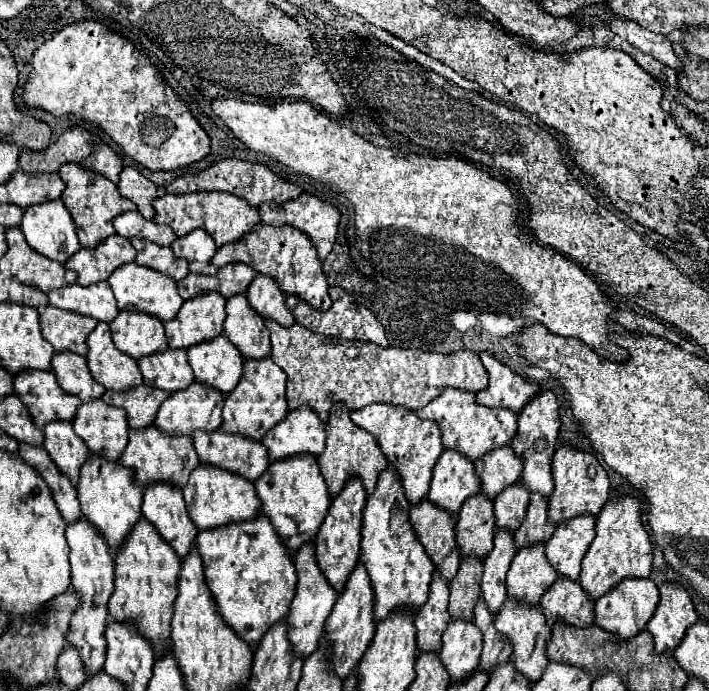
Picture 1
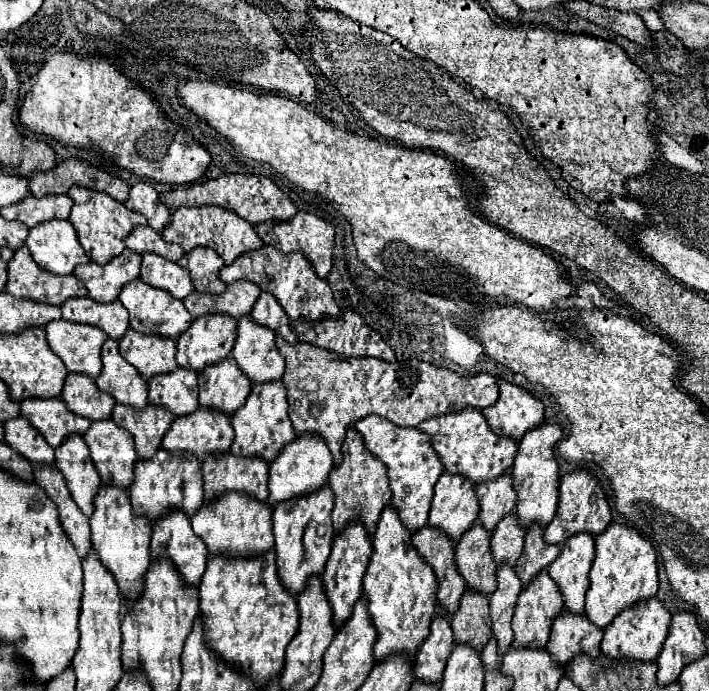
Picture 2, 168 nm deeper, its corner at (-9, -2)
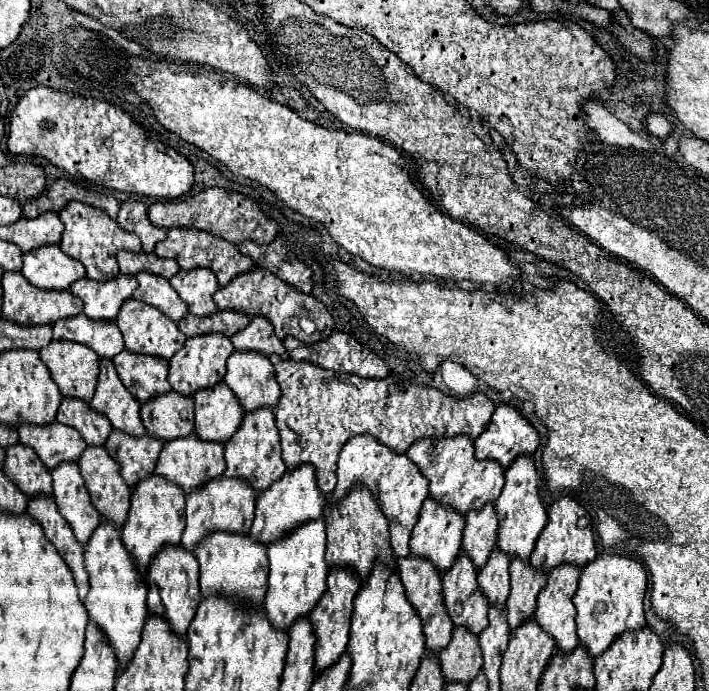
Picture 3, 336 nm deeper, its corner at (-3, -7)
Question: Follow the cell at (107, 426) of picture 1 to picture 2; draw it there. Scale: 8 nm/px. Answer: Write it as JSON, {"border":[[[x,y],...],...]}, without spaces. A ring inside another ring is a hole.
{"border":[[[105,419],[91,423],[83,439],[91,451],[91,461],[103,485],[127,489],[133,483],[133,467],[137,463],[129,431],[115,425],[113,419]]]}

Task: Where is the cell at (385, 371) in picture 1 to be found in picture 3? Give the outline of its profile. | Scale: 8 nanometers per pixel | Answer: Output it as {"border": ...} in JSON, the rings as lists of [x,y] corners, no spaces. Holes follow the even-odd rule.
{"border":[[[271,354],[269,360],[275,366],[275,378],[281,386],[275,420],[287,470],[311,462],[323,494],[333,492],[337,482],[337,454],[347,438],[355,434],[371,434],[395,452],[405,452],[419,438],[439,438],[445,434],[471,434],[477,438],[495,410],[495,404],[483,392],[457,398],[399,376],[373,380],[347,372],[331,372],[307,362],[283,360],[277,354]]]}

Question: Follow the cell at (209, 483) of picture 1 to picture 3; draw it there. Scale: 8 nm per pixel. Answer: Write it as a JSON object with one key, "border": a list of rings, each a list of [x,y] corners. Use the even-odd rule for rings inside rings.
{"border":[[[209,532],[199,540],[195,548],[195,556],[201,568],[201,594],[211,596],[223,592],[225,596],[233,596],[243,604],[261,604],[267,590],[267,574],[269,562],[265,546],[253,540],[249,534],[231,534],[231,532]]]}

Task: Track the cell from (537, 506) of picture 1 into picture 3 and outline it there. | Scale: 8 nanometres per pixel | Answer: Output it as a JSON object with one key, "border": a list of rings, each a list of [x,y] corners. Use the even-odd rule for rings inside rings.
{"border":[[[513,558],[509,574],[511,574],[511,594],[507,598],[505,608],[509,628],[515,630],[525,618],[533,616],[537,594],[547,582],[547,572],[545,570],[539,572],[521,558]]]}

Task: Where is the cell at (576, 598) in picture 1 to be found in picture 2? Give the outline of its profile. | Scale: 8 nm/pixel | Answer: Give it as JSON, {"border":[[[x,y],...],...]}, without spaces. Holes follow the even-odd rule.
{"border":[[[563,609],[563,613],[553,623],[547,651],[551,653],[557,665],[565,667],[577,655],[597,657],[601,653],[601,639],[603,631],[595,627],[585,615],[573,615],[567,613],[567,609]]]}

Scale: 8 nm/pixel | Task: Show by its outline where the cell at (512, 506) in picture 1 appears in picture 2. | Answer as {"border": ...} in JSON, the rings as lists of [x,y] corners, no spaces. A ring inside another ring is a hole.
{"border":[[[505,515],[505,519],[497,525],[497,529],[491,535],[491,553],[495,557],[495,563],[499,565],[511,565],[515,567],[521,551],[523,551],[523,539],[525,539],[525,529],[521,531],[517,517]]]}

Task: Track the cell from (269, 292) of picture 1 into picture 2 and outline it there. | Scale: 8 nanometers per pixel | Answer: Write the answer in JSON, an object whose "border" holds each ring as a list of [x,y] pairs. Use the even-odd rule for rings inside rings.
{"border":[[[261,293],[249,317],[251,317],[255,323],[259,323],[259,325],[263,325],[263,327],[269,327],[271,331],[279,333],[289,345],[297,343],[295,333],[289,329],[289,321],[287,321],[285,311],[279,307],[279,303],[277,303],[277,299],[273,299],[273,295]]]}

